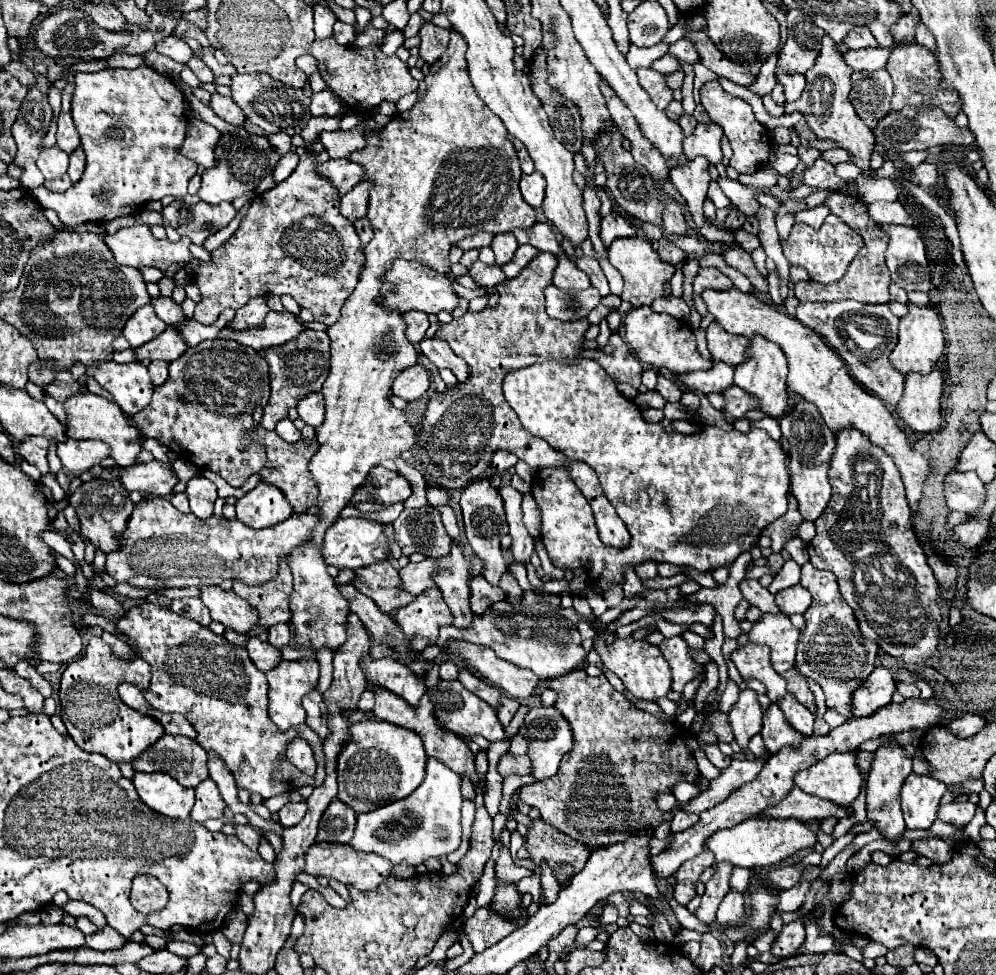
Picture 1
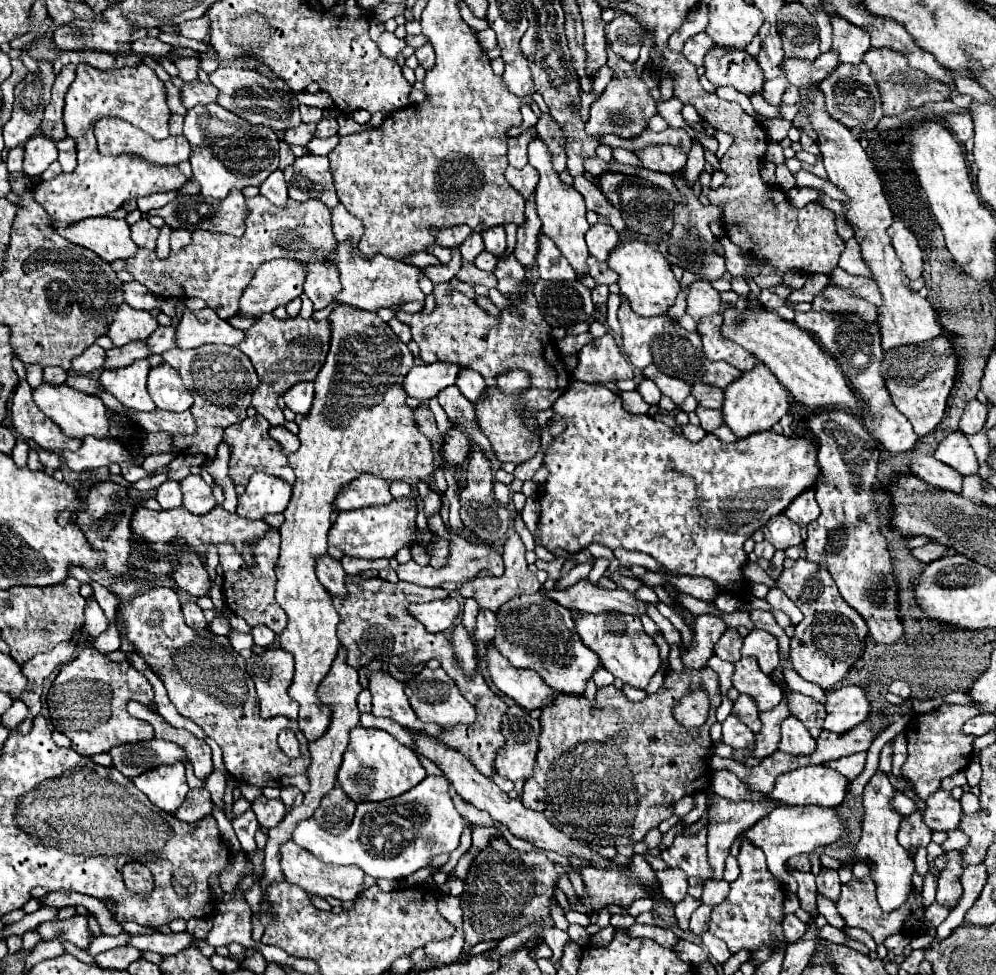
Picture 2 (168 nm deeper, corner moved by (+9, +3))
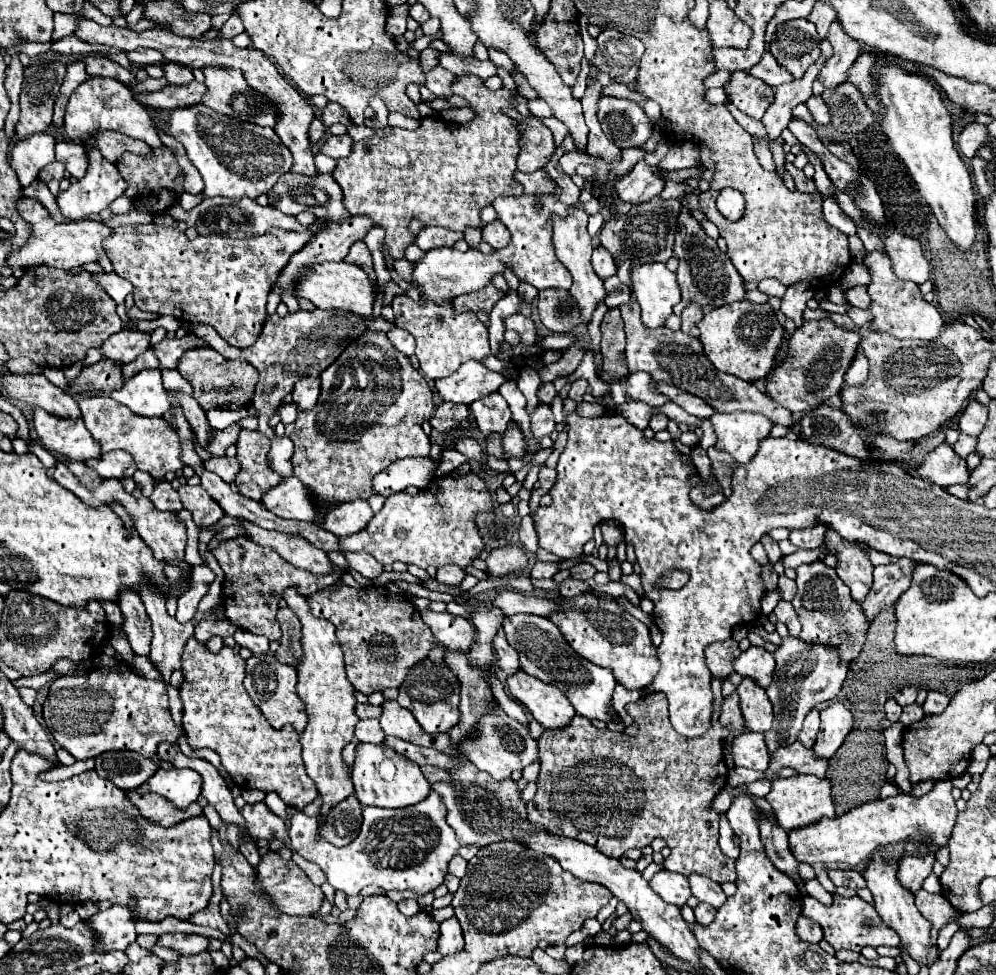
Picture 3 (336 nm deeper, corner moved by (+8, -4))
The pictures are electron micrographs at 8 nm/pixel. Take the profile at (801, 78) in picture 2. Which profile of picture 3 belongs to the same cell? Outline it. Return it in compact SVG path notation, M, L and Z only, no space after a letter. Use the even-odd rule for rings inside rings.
M764 52L762 60L754 68L750 68L750 74L760 78L760 80L764 80L772 88L788 84L788 82L794 80L794 76L784 66L780 66L770 52Z

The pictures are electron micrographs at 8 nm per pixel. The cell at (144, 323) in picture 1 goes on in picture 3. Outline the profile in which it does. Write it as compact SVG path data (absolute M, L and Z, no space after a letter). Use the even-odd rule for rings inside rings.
M122 328L120 332L112 334L102 344L104 358L124 362L124 364L132 362L138 354L146 352L148 348L150 348L150 334L140 330L128 330L128 328Z

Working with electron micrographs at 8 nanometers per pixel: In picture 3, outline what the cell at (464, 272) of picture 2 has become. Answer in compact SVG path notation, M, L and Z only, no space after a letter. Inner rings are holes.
M486 284L484 288L470 292L470 294L462 294L454 298L454 304L458 304L458 308L470 308L472 312L476 310L486 310L490 312L492 306L504 296L504 292L496 290L494 284Z

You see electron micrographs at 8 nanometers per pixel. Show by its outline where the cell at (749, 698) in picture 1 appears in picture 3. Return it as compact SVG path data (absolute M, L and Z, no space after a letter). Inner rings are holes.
M746 732L734 738L732 756L736 766L744 766L750 770L766 770L770 756L764 744L764 736L756 732Z

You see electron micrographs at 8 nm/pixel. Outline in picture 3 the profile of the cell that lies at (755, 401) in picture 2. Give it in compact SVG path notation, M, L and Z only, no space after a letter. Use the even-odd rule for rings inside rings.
M714 412L710 422L718 434L716 446L730 452L736 462L750 462L758 452L758 444L774 426L770 418L758 412Z

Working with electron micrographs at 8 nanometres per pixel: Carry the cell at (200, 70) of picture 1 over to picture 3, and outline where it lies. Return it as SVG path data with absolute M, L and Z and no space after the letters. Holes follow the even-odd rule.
M166 62L164 64L164 76L170 84L176 84L176 86L182 86L182 84L188 84L188 82L194 80L192 70L182 66L182 64L176 64L176 62Z

